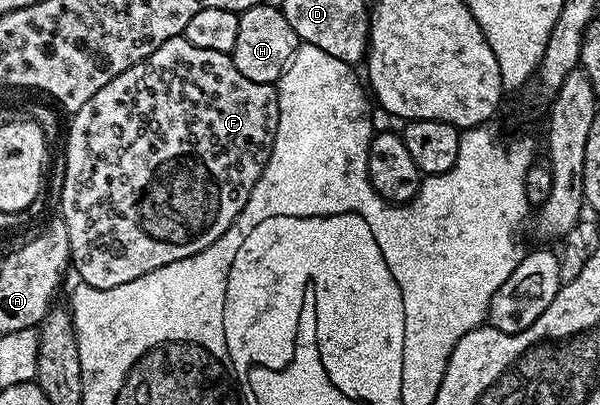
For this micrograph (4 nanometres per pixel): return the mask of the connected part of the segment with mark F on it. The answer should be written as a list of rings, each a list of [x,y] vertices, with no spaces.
[[[180,35],[174,40],[163,42],[163,46],[159,46],[159,50],[155,50],[146,60],[140,60],[123,74],[111,78],[111,82],[107,82],[99,94],[91,97],[78,112],[72,113],[70,120],[73,121],[69,124],[69,141],[65,144],[65,177],[61,180],[59,216],[67,226],[69,258],[72,271],[77,271],[76,279],[92,288],[107,290],[123,286],[123,282],[131,282],[151,270],[159,270],[159,266],[191,258],[211,246],[211,242],[218,240],[228,230],[249,200],[255,182],[259,182],[269,161],[275,130],[279,126],[279,102],[276,87],[263,82],[251,82],[251,78],[239,74],[232,55],[215,50],[199,50],[199,46],[191,46],[191,42]]]

